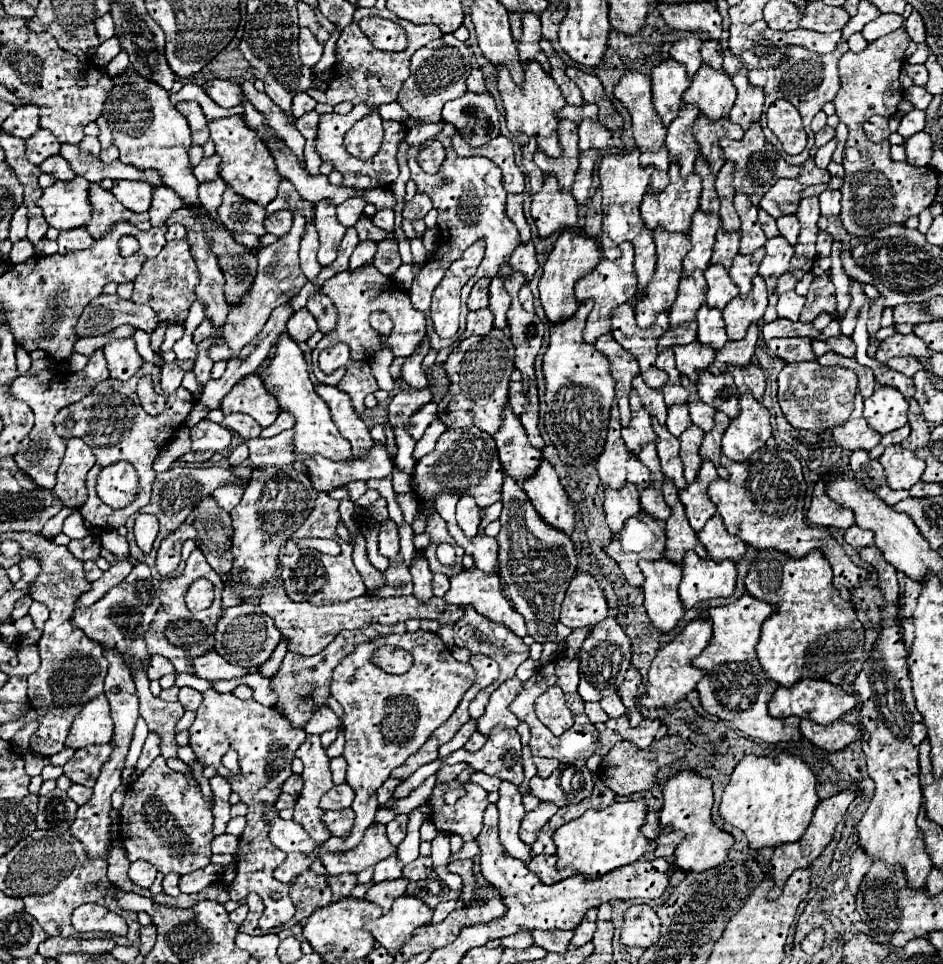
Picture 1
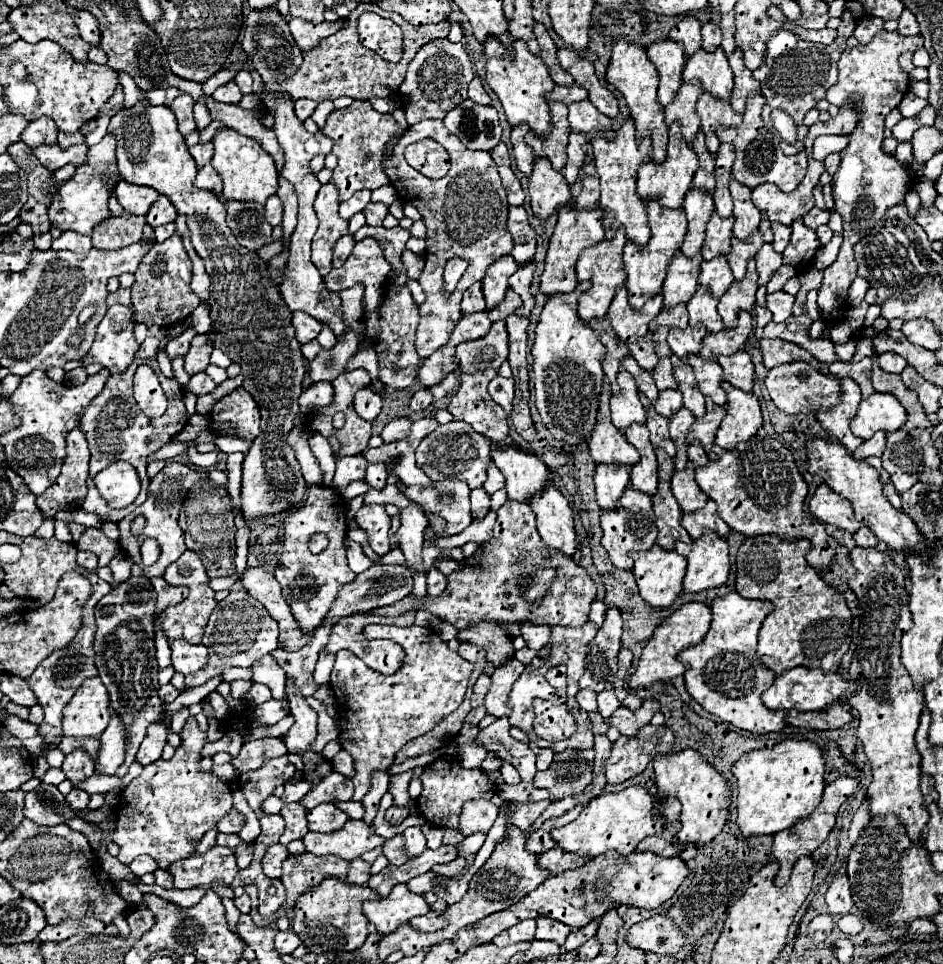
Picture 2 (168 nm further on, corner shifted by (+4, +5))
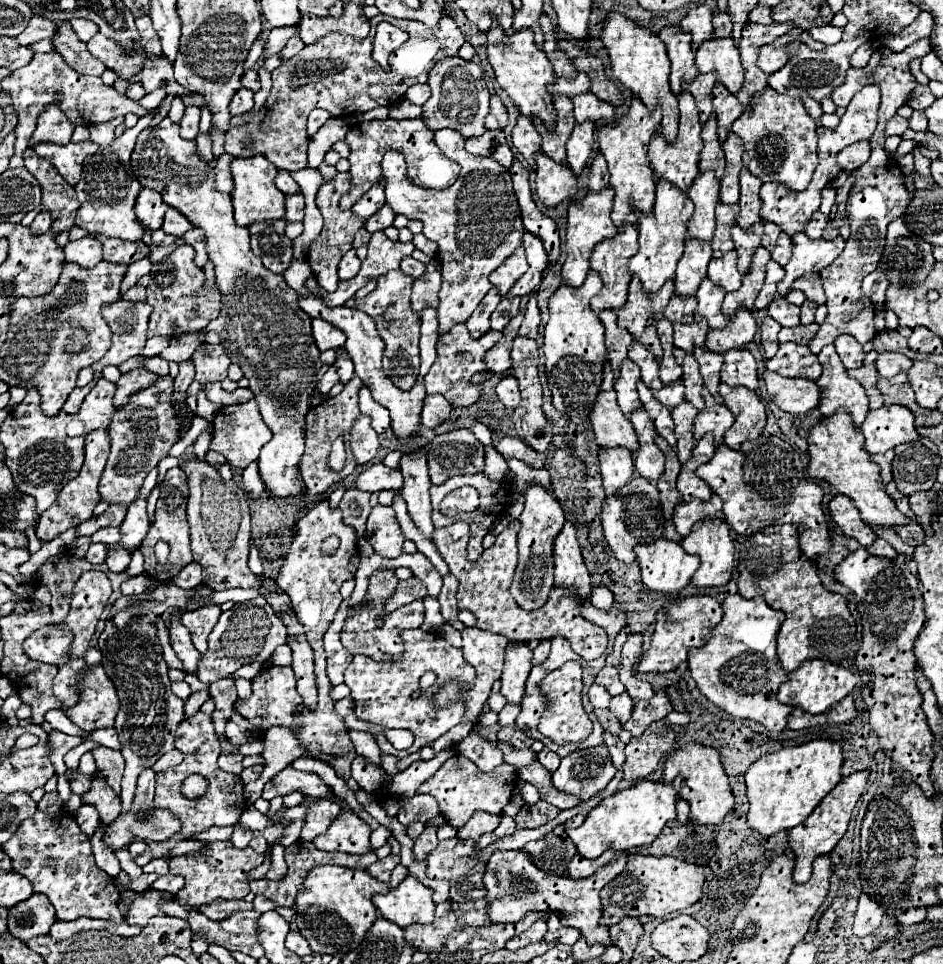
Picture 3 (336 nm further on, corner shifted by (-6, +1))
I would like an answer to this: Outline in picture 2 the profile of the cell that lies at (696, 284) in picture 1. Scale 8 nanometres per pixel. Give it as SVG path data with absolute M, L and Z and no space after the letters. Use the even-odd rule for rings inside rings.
M682 254L672 258L668 266L668 276L664 280L664 308L672 308L676 304L686 304L692 294L698 290L698 270L702 256L684 258Z

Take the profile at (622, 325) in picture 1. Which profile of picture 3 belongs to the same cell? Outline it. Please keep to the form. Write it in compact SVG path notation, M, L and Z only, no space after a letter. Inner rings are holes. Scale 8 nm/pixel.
M632 276L630 288L628 288L628 302L618 310L618 326L626 328L640 344L644 344L656 360L662 358L662 346L660 338L656 334L654 326L654 312L660 312L666 308L670 296L674 294L674 282L666 282L658 294L646 294L642 290L640 278Z

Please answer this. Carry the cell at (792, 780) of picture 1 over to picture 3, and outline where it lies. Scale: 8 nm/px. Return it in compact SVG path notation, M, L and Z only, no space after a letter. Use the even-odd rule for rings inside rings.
M812 740L756 760L744 774L750 802L748 826L770 836L772 832L790 830L804 822L820 800L842 780L842 760L842 746L832 740Z

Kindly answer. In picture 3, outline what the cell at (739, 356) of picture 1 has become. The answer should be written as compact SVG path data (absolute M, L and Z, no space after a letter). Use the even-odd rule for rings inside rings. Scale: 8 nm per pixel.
M742 308L738 310L738 314L734 314L734 318L728 320L726 328L710 330L706 338L706 348L718 354L732 350L732 348L744 348L748 342L752 342L756 330L758 326L756 326L752 312Z

